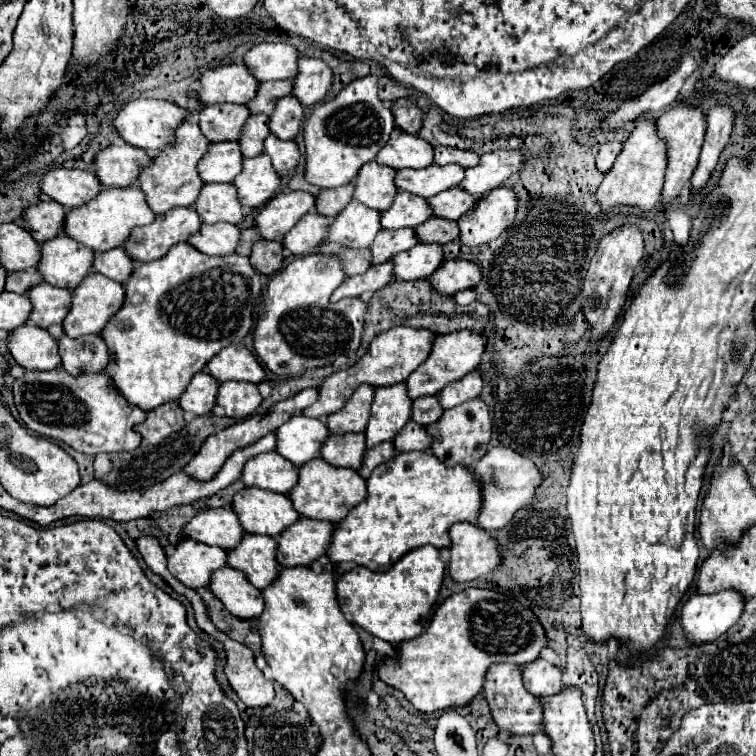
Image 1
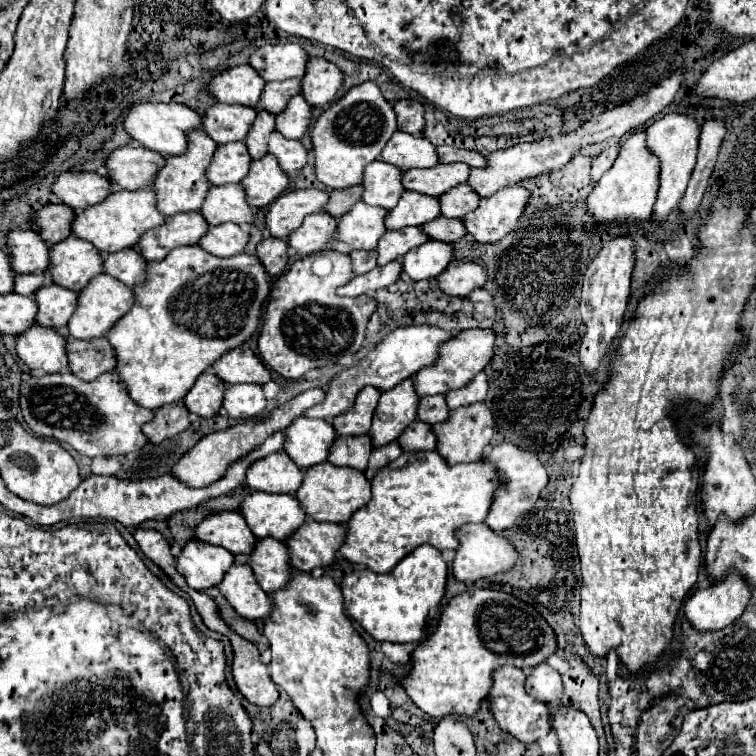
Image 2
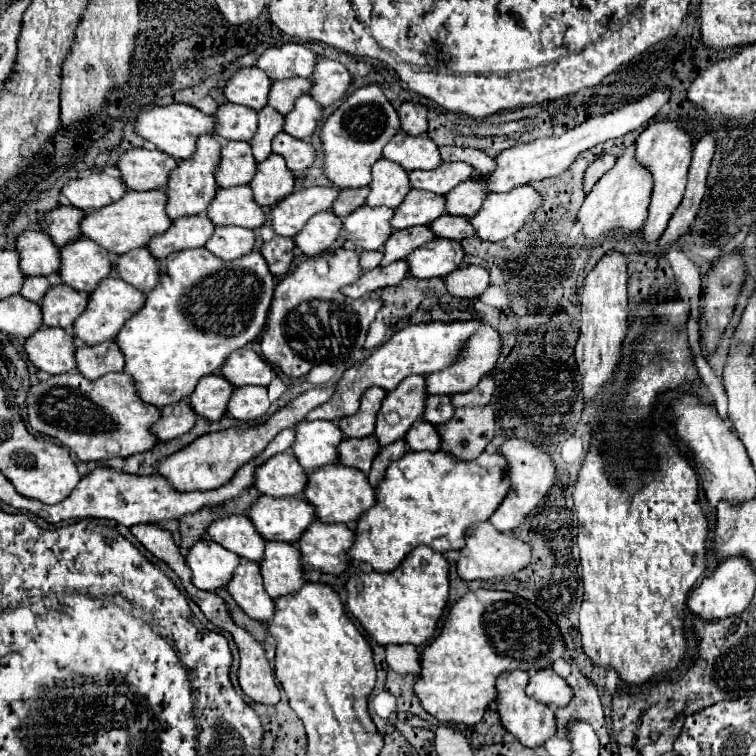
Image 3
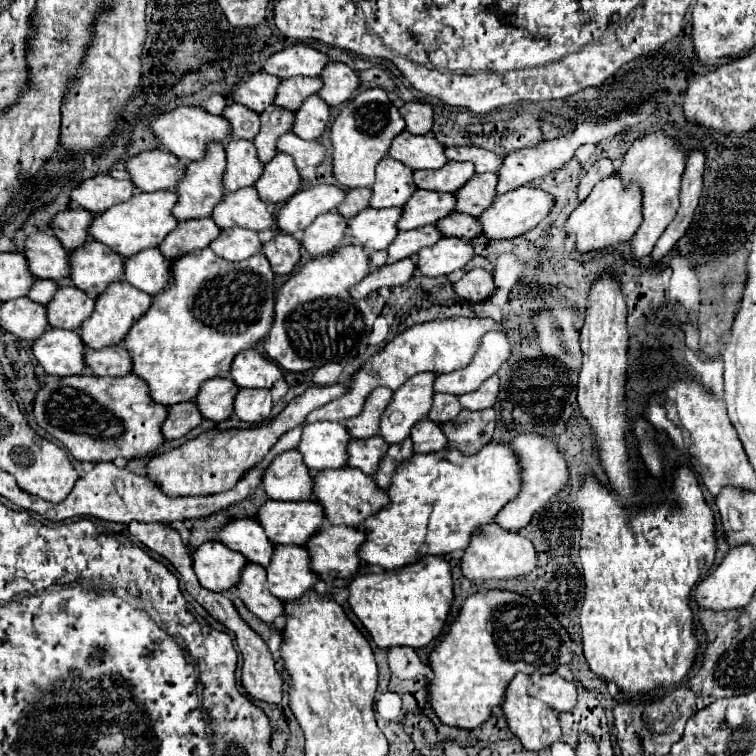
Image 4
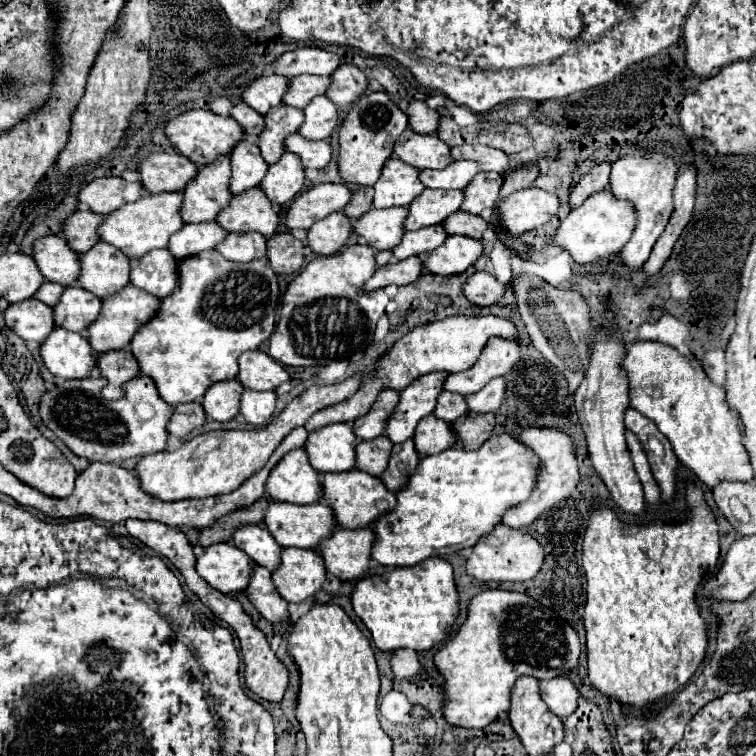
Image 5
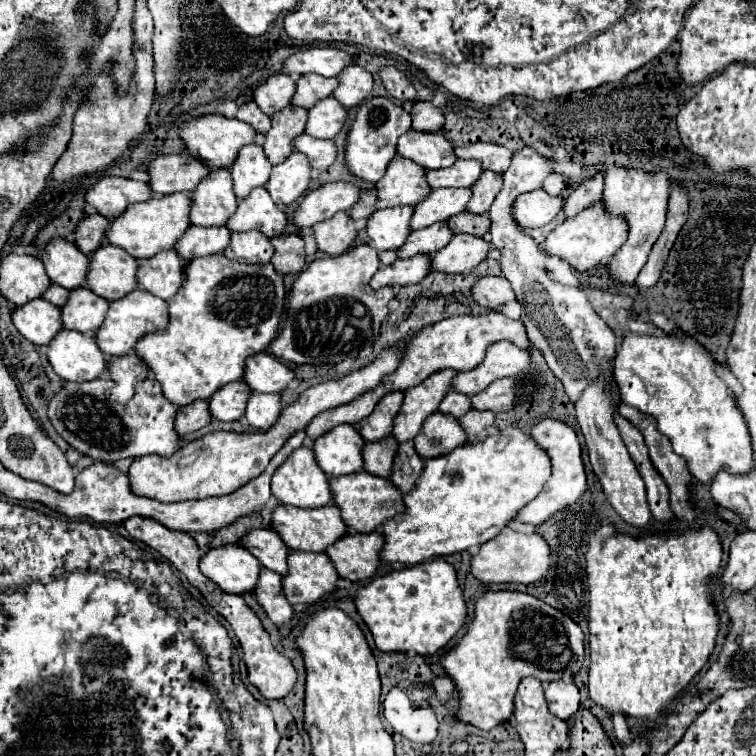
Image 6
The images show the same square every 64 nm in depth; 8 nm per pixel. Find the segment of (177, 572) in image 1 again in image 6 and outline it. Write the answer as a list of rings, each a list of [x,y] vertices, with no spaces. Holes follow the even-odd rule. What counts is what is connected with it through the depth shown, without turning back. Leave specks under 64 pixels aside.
[[[236,544],[210,548],[200,560],[200,572],[228,594],[252,592],[260,568],[256,556]]]

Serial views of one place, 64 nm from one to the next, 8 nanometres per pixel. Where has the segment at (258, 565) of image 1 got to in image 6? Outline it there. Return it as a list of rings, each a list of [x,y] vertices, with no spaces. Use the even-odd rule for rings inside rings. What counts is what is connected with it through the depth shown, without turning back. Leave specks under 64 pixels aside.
[[[288,552],[288,572],[282,576],[290,604],[314,604],[336,590],[336,570],[324,552]]]

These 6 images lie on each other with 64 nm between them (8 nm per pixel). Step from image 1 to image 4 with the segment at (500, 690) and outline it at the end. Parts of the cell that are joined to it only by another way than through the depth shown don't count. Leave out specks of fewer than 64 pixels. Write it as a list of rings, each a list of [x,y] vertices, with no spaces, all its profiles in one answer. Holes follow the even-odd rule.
[[[518,672],[506,688],[502,710],[506,714],[508,728],[522,742],[522,746],[526,750],[542,750],[542,748],[548,748],[552,742],[560,740],[560,722],[558,722],[558,714],[552,712],[552,708],[548,708],[544,702],[528,694],[530,686],[532,686],[532,678],[524,672]]]

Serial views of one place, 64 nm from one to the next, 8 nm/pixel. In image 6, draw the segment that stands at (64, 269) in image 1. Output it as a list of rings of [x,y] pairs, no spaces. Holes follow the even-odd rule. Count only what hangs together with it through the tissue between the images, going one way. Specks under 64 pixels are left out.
[[[102,244],[90,254],[86,288],[106,298],[108,302],[118,300],[136,288],[138,262],[118,246]]]

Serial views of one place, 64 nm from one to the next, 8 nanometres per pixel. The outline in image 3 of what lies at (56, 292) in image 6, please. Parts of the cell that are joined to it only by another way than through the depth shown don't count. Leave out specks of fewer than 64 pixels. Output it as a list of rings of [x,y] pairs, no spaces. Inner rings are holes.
[[[26,276],[24,284],[20,288],[20,296],[28,298],[32,302],[40,302],[40,298],[46,294],[48,288],[50,288],[50,284],[48,284],[48,280],[44,276],[34,276],[34,278]]]

